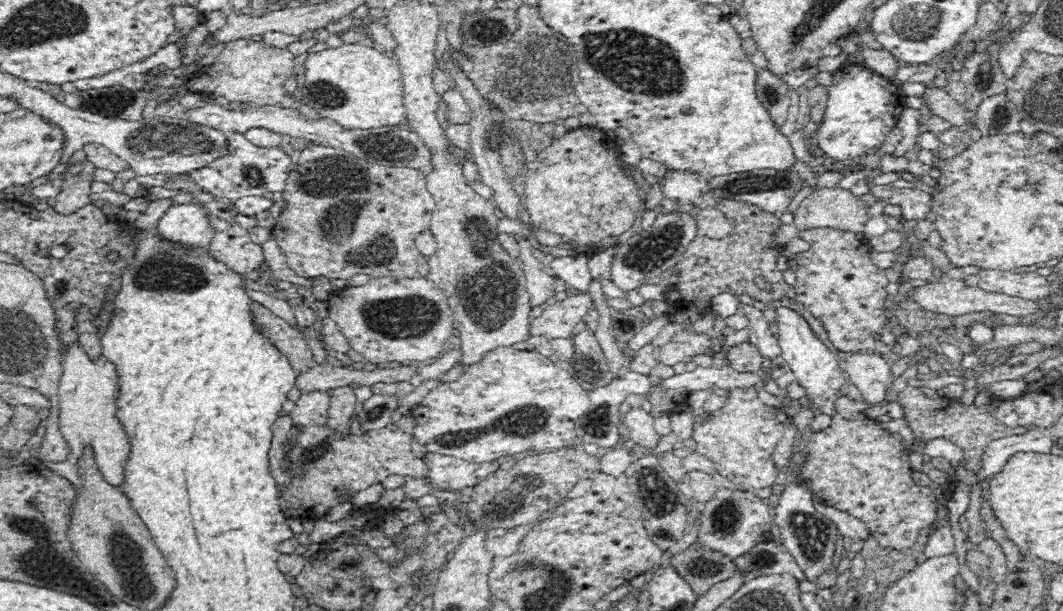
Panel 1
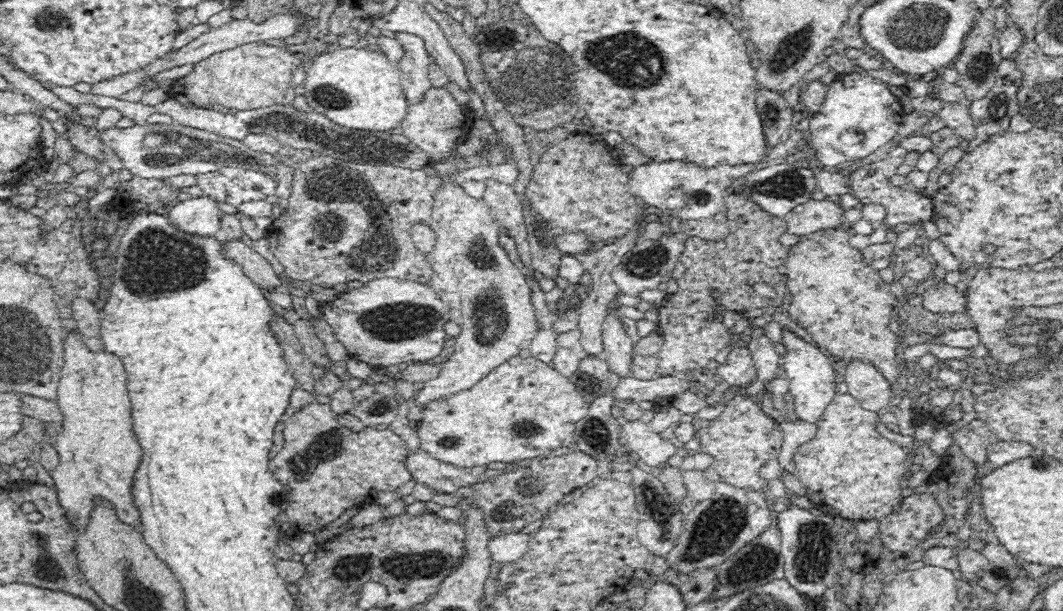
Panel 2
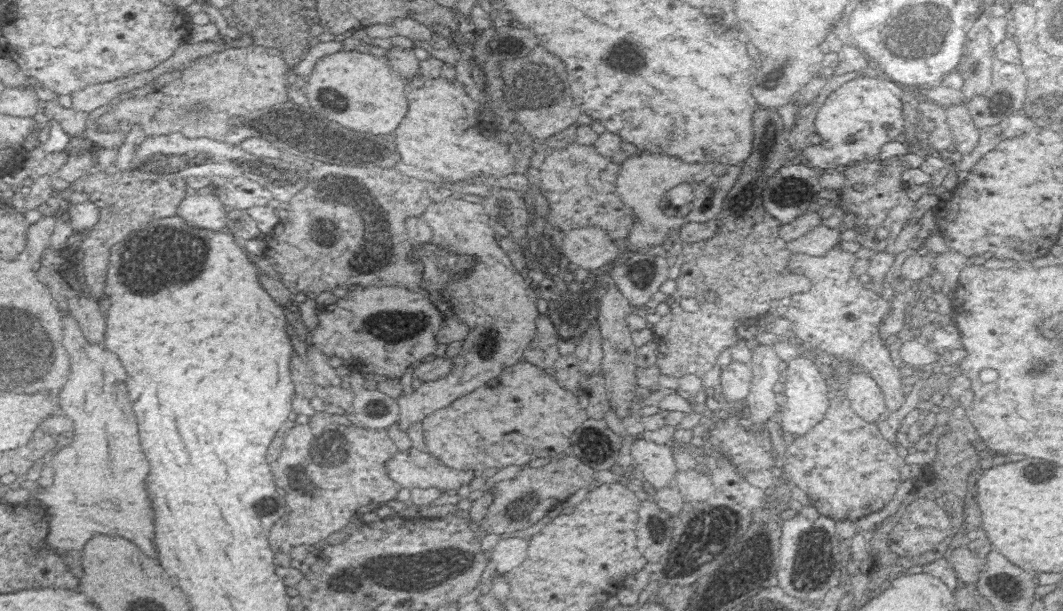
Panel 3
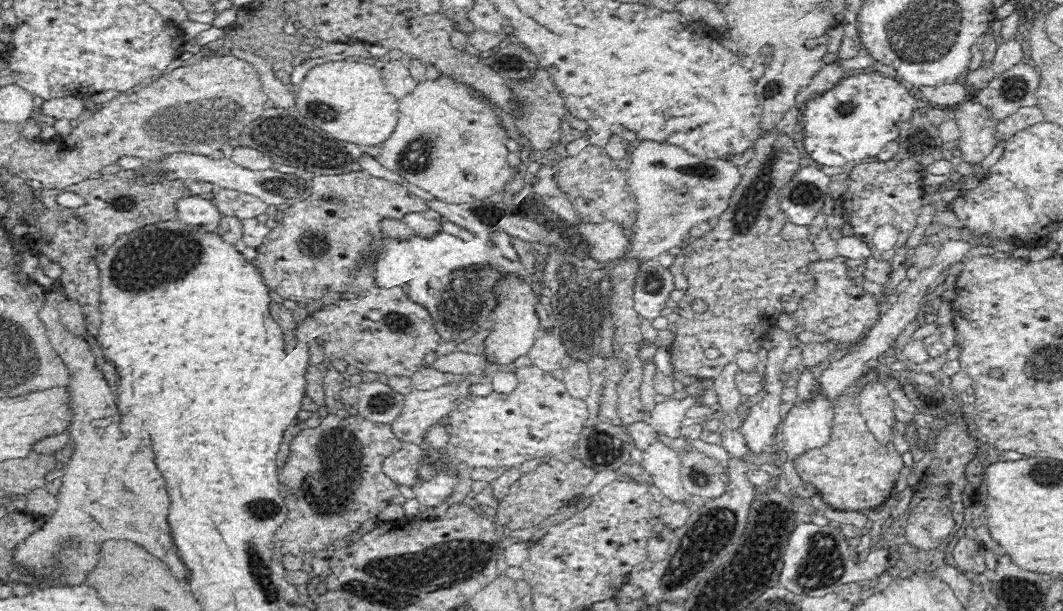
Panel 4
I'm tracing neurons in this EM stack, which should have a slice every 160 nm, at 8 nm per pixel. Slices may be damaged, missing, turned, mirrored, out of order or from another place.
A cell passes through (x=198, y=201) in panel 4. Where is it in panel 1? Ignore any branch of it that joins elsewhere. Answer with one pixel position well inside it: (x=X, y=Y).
(x=188, y=224)

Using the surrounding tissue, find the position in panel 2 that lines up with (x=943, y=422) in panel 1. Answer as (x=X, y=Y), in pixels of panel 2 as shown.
(x=943, y=422)

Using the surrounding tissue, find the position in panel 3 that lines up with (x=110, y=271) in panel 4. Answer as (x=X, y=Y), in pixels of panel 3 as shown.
(x=120, y=265)

